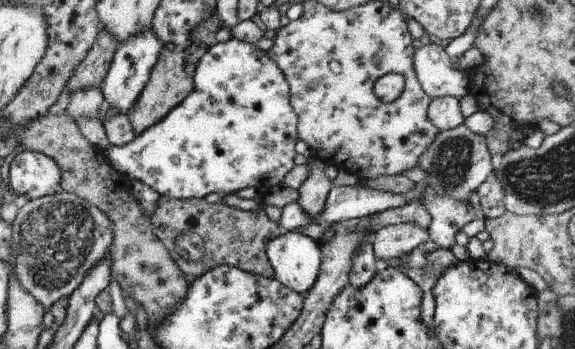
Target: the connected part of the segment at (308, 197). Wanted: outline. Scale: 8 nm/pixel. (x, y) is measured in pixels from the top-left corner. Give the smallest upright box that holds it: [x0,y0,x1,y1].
[297,156,333,218]

